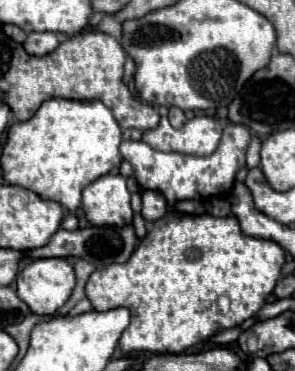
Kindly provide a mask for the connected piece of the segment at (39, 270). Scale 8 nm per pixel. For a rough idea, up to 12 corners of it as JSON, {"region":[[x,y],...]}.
{"region":[[66,258],[30,260],[16,294],[32,314],[52,316],[76,274]]}

